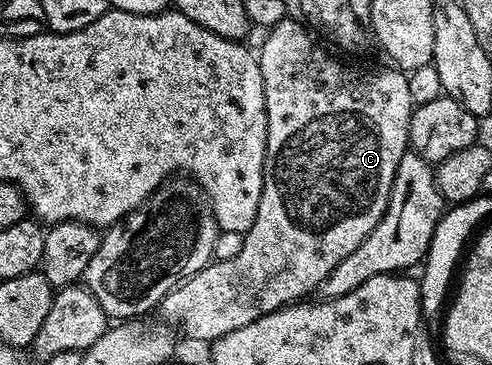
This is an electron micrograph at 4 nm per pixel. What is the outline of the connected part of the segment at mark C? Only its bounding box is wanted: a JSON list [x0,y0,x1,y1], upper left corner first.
[159,18,413,342]

